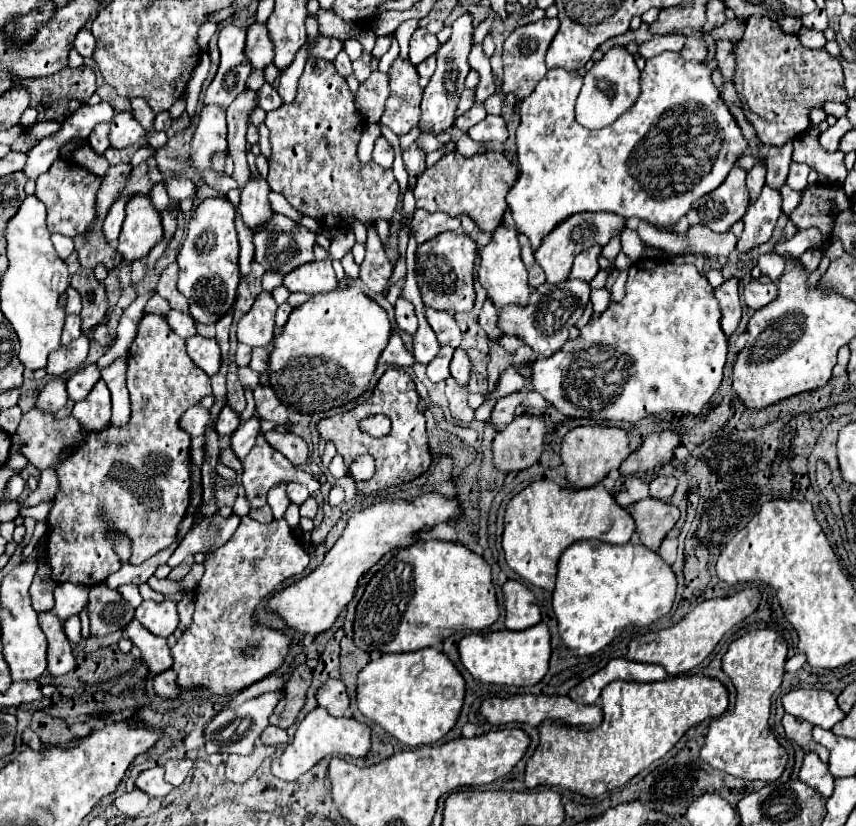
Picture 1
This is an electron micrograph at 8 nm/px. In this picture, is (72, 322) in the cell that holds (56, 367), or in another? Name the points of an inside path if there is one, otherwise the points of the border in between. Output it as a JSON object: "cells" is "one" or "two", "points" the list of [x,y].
{"cells":"two","points":[[62,345],[69,345],[71,341],[74,341],[75,339],[77,339],[77,337],[80,337],[82,334]]}

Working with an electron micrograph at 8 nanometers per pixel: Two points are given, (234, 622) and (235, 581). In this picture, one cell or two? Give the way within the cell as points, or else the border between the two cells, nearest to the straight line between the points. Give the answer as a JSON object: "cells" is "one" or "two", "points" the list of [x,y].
{"cells":"one","points":[[227,602]]}

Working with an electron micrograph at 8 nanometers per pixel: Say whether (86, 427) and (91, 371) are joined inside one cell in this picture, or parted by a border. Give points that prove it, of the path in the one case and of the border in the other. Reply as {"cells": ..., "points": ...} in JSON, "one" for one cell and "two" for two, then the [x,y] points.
{"cells":"two","points":[[75,403],[86,399],[95,383],[102,379]]}

